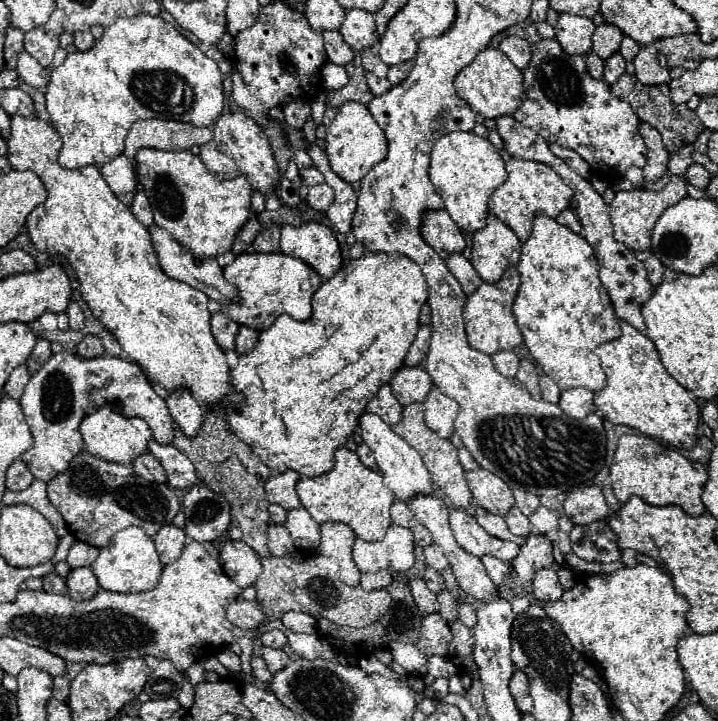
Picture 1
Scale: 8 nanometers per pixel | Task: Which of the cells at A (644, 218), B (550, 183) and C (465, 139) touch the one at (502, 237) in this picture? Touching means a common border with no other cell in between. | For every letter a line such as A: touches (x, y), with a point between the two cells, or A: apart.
A: apart
B: touches (506, 225)
C: touches (482, 226)

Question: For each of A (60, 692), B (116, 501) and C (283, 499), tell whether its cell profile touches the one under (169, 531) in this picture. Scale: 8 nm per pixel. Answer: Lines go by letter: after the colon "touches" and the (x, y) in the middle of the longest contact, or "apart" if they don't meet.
A: apart
B: touches (161, 527)
C: apart

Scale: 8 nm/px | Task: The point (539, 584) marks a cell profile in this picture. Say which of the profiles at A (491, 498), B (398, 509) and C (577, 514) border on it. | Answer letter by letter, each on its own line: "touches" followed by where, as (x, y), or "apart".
A: apart
B: apart
C: apart

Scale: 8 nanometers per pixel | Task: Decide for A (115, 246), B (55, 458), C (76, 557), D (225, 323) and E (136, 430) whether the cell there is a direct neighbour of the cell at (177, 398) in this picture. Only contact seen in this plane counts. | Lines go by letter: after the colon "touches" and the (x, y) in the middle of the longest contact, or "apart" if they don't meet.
A: touches (190, 393)
B: touches (170, 414)
C: apart
D: apart
E: apart

